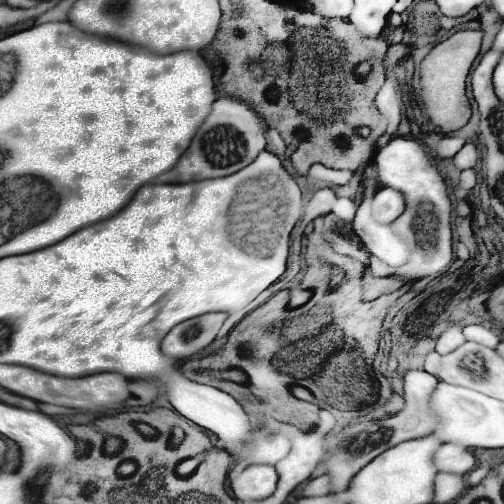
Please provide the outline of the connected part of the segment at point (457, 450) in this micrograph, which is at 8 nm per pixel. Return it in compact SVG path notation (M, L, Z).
M441 445L435 455L433 455L433 465L437 471L445 471L445 473L457 473L457 475L465 475L475 467L475 457L469 449L459 447L459 445Z

